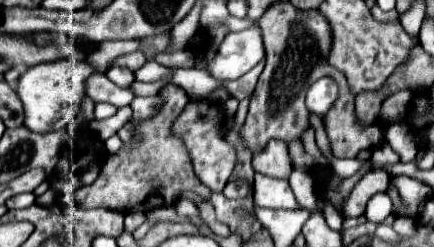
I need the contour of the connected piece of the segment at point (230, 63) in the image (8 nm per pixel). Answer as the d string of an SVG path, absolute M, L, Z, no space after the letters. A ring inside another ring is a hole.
M258 26L246 28L244 32L230 32L216 58L206 66L218 80L236 80L264 60L264 40Z

